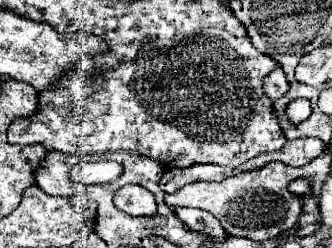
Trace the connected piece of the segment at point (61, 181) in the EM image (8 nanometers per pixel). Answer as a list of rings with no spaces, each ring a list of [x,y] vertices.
[[[47,152],[41,164],[33,170],[35,184],[45,194],[65,196],[63,190],[71,190],[71,178],[69,178],[71,168],[73,168],[73,156],[59,154],[59,152]]]

